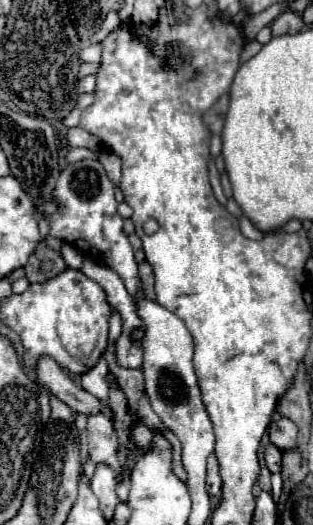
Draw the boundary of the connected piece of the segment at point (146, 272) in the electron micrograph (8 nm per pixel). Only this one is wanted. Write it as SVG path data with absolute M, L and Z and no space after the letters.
M144 261L140 263L140 277L144 281L144 293L148 293L150 299L154 299L154 273L152 273L152 267Z

